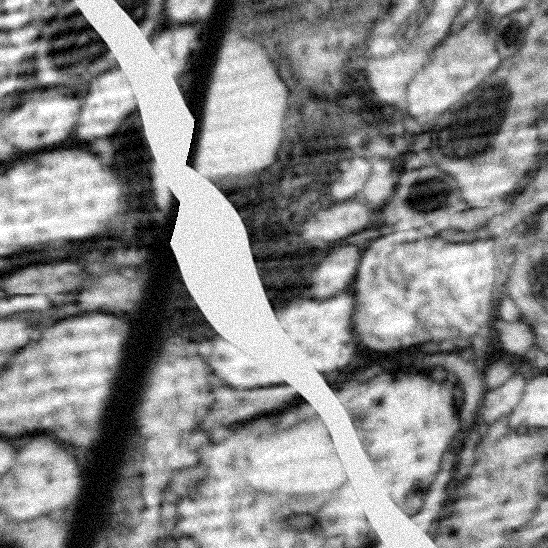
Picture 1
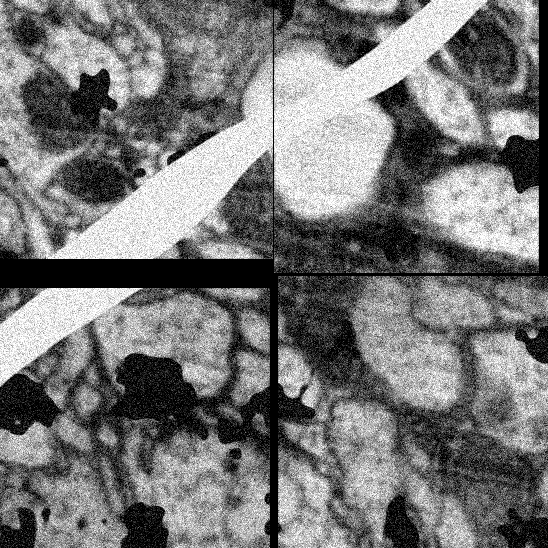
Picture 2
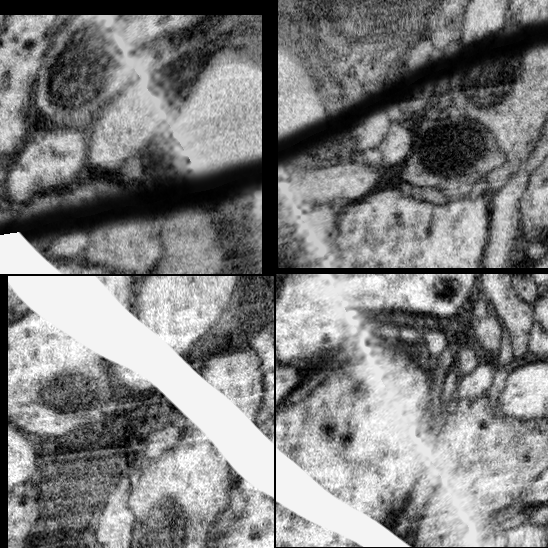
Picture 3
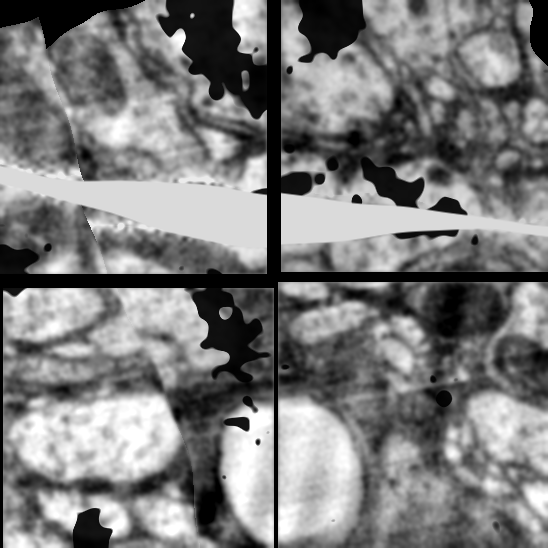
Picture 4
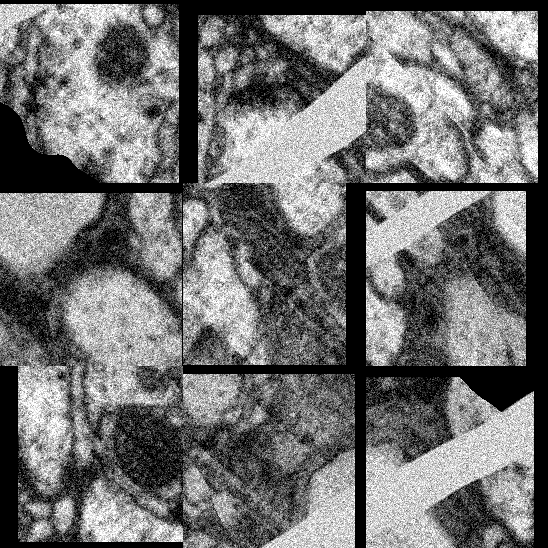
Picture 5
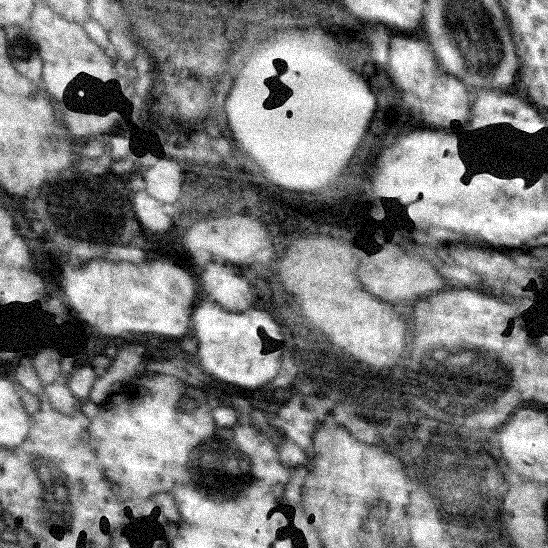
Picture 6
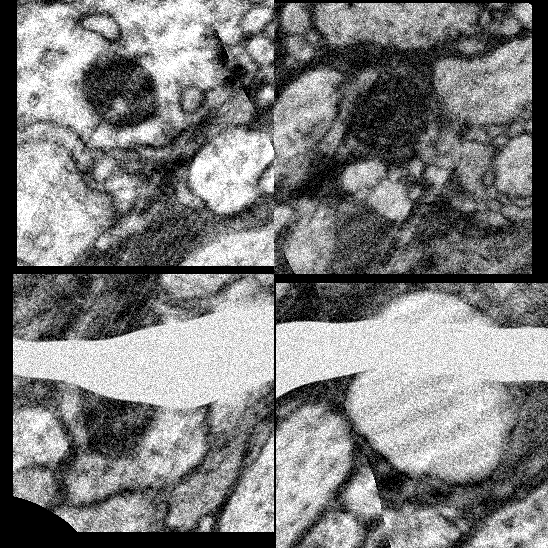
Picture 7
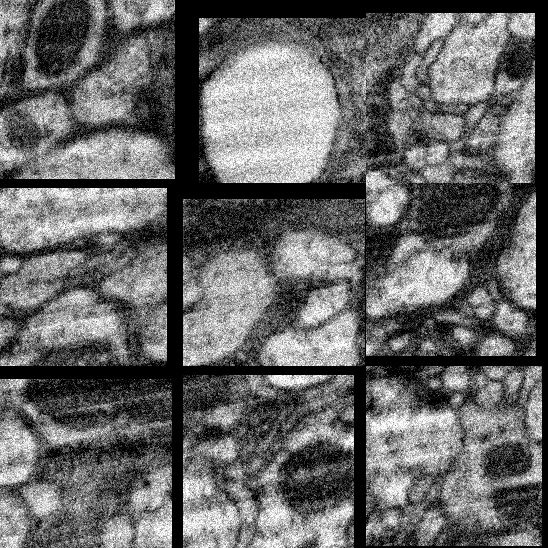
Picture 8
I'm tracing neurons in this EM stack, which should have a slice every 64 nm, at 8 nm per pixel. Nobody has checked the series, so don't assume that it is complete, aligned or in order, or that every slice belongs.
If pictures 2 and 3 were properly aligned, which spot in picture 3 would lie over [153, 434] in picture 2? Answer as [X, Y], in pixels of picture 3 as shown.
[418, 357]

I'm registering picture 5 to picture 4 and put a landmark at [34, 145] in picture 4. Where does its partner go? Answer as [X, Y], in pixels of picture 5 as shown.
[314, 341]

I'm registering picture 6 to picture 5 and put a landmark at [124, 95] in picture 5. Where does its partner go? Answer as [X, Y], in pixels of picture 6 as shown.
[246, 504]

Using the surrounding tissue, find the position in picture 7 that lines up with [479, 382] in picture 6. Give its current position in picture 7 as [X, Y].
[106, 422]

